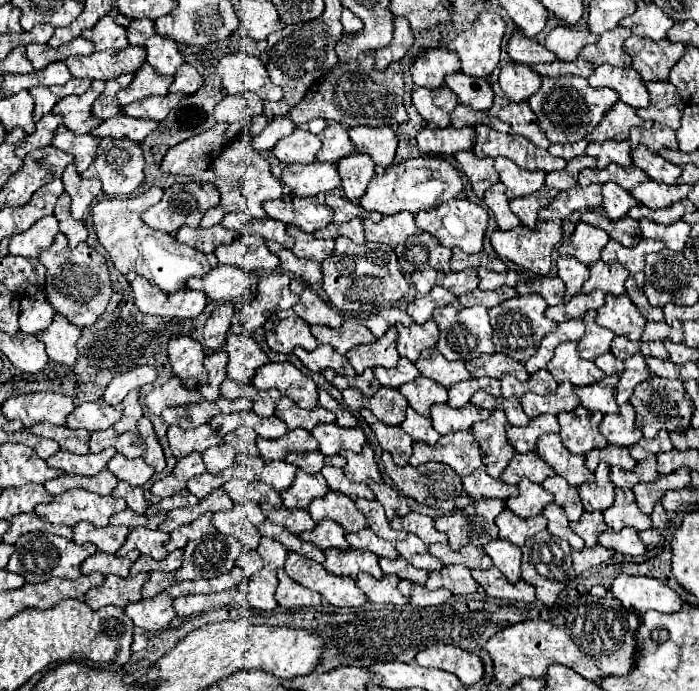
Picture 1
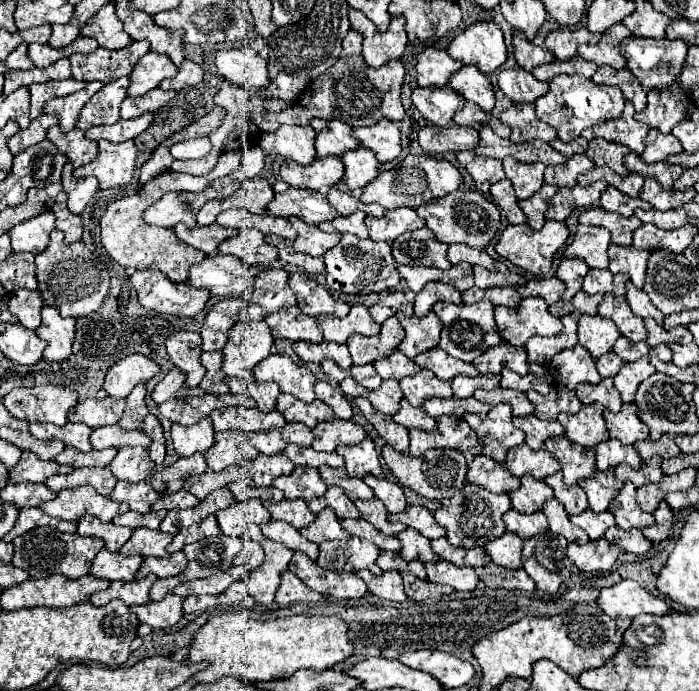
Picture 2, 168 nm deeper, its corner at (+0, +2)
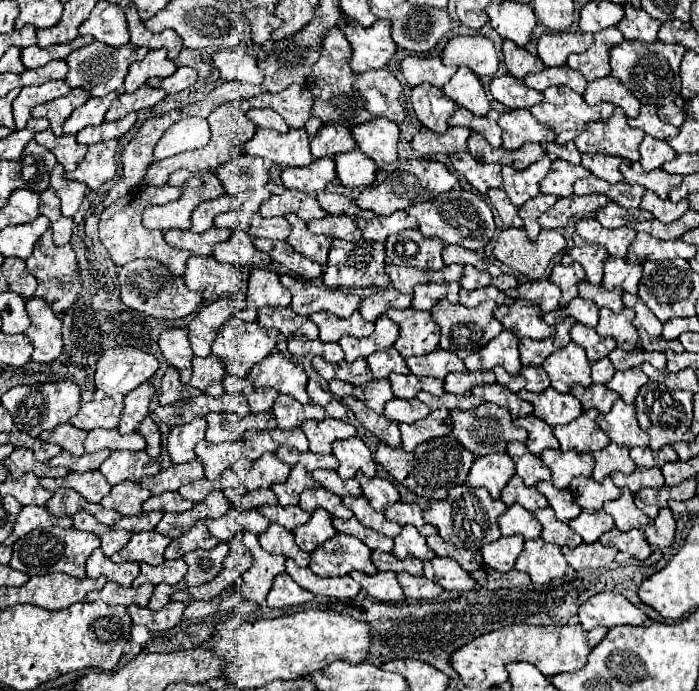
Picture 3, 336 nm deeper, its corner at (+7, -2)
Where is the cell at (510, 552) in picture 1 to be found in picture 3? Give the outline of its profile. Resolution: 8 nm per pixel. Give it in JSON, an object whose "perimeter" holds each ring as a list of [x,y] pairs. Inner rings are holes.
{"perimeter":[[[501,536],[497,542],[483,546],[483,560],[497,572],[509,572],[515,566],[517,556],[523,550],[523,538],[517,536]]]}

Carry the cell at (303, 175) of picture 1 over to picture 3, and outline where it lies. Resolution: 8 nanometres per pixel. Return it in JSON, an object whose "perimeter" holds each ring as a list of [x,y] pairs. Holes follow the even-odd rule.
{"perimeter":[[[319,158],[305,168],[283,168],[281,182],[285,188],[301,190],[305,194],[319,194],[327,190],[329,182],[335,180],[333,158]]]}

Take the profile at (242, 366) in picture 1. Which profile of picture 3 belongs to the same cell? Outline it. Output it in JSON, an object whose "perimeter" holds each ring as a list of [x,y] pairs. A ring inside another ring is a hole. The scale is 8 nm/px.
{"perimeter":[[[233,316],[219,330],[213,342],[213,354],[221,358],[227,374],[245,378],[251,366],[273,352],[277,338],[277,330],[265,330],[257,322],[243,322]]]}

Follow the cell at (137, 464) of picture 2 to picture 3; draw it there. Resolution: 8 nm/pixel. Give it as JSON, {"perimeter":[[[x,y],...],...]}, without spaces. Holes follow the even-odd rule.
{"perimeter":[[[117,450],[111,452],[109,460],[99,468],[101,474],[107,478],[111,486],[121,484],[125,480],[139,482],[145,476],[159,472],[159,460],[153,460],[147,456],[147,452],[129,452],[129,450]]]}

